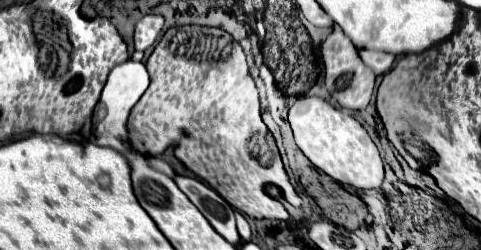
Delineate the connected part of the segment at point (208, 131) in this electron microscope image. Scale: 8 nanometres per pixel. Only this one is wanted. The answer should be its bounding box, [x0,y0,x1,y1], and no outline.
[127,26,303,220]

